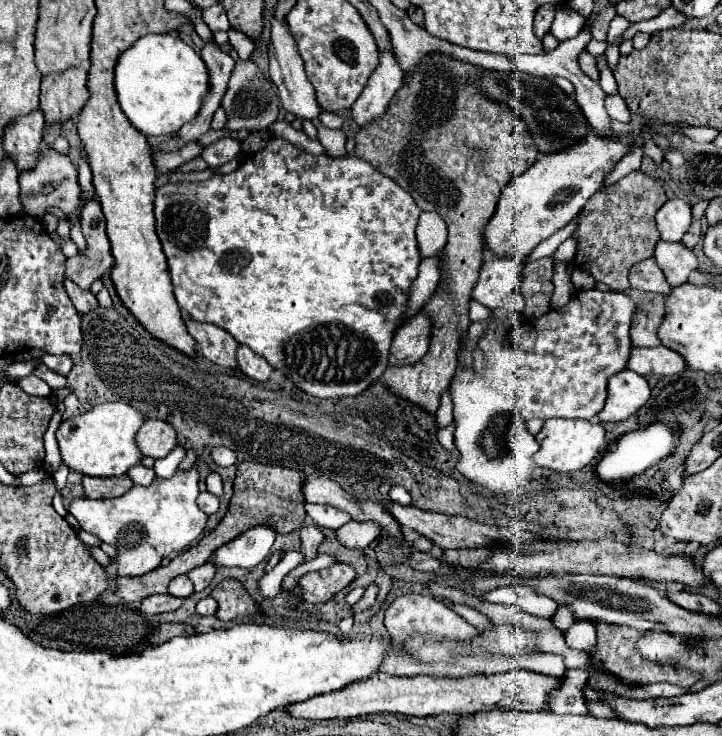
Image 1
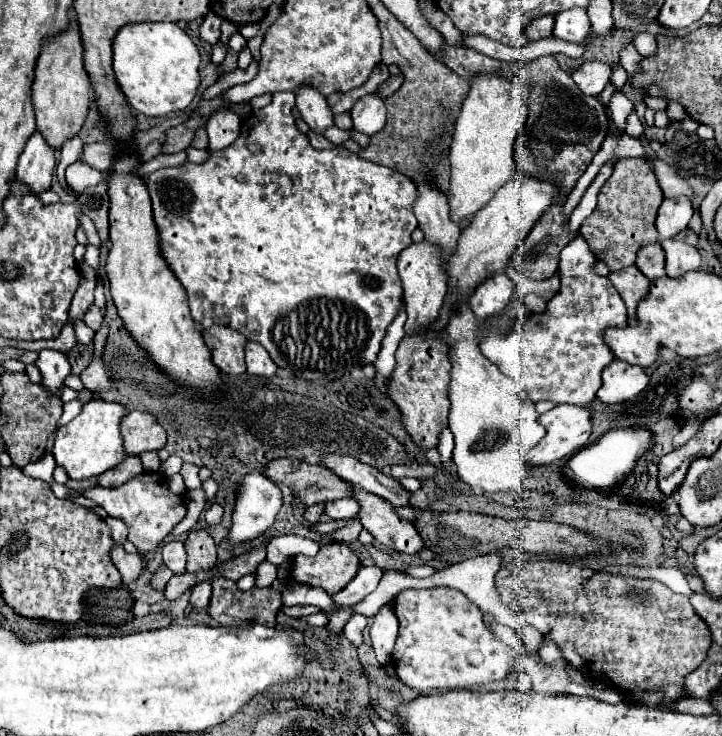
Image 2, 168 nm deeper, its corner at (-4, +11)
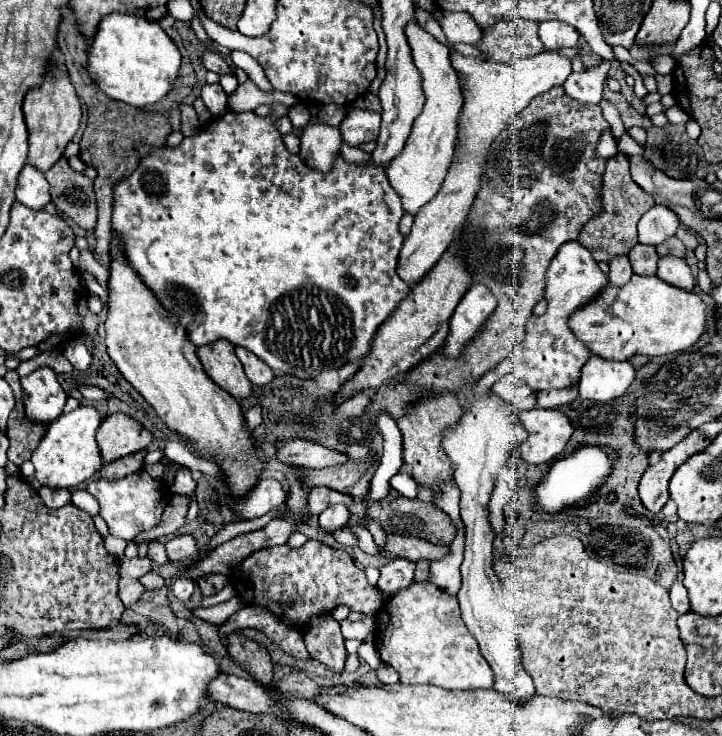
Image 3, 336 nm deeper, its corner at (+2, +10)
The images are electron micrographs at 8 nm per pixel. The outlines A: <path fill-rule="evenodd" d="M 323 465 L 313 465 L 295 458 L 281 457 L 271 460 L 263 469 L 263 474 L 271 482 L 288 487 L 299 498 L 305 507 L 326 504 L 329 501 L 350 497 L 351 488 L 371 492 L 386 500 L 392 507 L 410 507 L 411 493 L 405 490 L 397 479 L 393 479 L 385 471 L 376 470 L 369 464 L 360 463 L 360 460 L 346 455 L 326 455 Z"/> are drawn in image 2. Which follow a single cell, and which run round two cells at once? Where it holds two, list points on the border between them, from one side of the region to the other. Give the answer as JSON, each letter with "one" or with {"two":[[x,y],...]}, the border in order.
{"A":{"two":[[322,465],[331,469],[351,487]]}}

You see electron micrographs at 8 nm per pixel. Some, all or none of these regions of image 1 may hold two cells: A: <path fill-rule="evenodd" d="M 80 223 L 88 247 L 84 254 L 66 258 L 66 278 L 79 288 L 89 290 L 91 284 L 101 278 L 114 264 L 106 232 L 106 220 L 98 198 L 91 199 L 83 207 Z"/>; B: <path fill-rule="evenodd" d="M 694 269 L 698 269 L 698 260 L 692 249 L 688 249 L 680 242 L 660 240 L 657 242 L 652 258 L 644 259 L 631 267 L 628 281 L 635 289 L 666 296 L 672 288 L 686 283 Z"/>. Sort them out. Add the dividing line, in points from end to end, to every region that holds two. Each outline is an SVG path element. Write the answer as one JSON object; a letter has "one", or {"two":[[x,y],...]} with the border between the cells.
{"A":"one","B":{"two":[[652,258],[662,272],[664,279],[672,287]]}}

